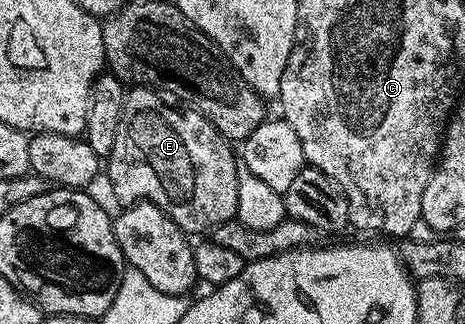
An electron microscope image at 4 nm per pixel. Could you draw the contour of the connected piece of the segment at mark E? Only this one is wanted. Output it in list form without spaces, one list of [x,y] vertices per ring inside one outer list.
[[[132,85],[125,90],[118,131],[114,133],[114,147],[106,156],[108,183],[120,205],[148,200],[167,214],[185,233],[211,232],[228,219],[236,218],[238,209],[238,159],[232,156],[229,140],[212,122],[198,111],[171,107],[159,90],[147,85]]]

